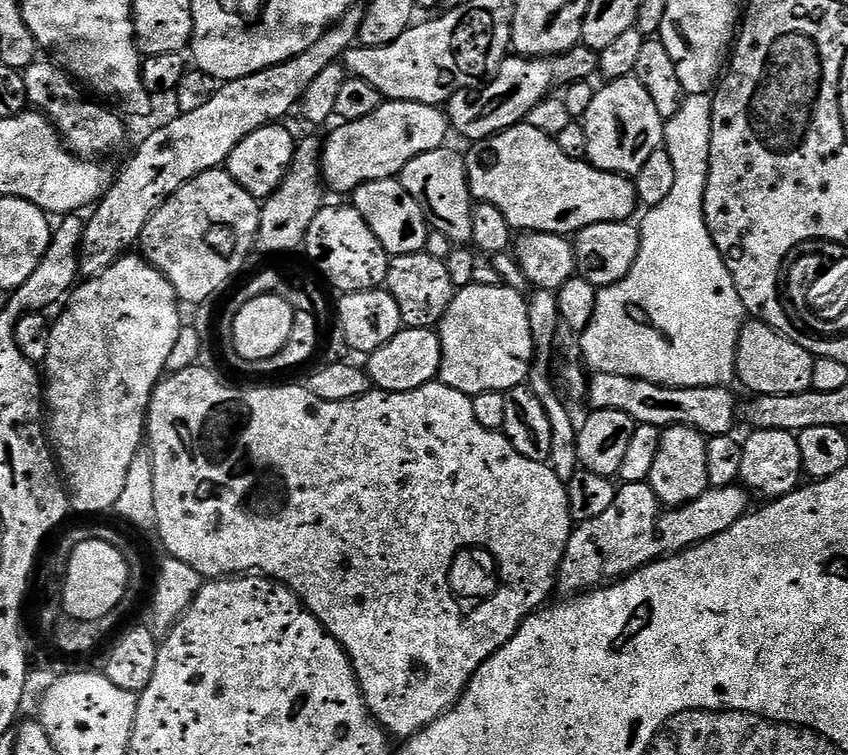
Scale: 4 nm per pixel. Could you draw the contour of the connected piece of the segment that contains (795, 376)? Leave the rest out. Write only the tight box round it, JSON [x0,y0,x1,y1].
[736,318,814,396]

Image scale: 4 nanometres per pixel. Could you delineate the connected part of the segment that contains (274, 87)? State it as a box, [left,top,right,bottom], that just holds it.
[80,2,365,276]

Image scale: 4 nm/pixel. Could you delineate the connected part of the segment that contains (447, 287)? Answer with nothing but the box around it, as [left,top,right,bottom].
[386,251,458,329]

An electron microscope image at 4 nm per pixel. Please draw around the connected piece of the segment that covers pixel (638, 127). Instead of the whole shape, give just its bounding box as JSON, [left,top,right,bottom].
[582,74,666,178]

